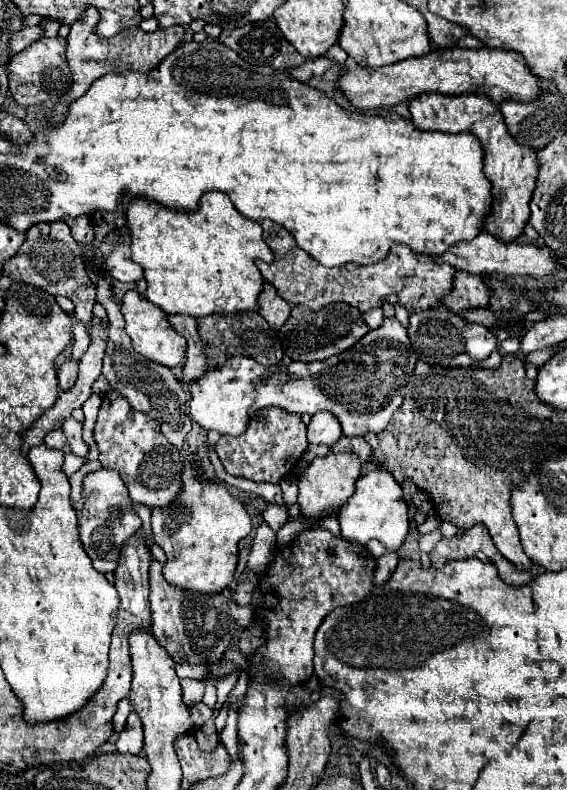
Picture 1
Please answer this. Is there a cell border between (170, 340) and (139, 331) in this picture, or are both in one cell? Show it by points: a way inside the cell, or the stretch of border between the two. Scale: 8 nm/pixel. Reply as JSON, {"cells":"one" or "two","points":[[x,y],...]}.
{"cells":"one","points":[[154,336]]}

